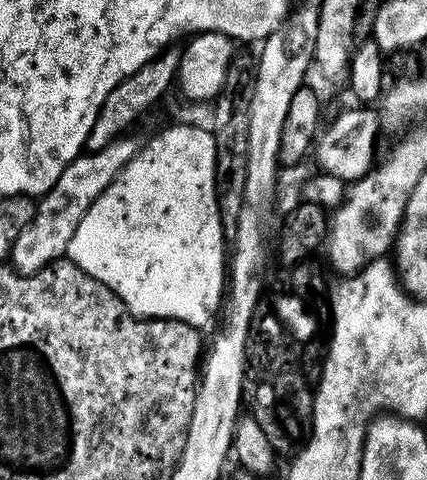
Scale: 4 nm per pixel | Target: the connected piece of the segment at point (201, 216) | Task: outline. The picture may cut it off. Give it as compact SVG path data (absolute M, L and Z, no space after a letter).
M177 123L174 127L169 127L166 131L161 131L149 144L142 146L138 150L137 154L133 156L133 160L125 166L124 169L119 172L115 177L115 181L105 190L105 192L99 196L95 202L91 205L88 216L79 221L79 225L75 229L75 237L71 237L71 245L67 252L68 258L72 259L73 262L79 264L82 269L88 271L106 281L111 281L112 286L115 288L118 297L125 302L127 309L133 314L142 319L178 319L184 323L190 323L192 327L201 329L204 328L204 323L212 317L213 314L218 314L219 308L223 303L223 296L227 291L227 240L225 234L223 233L223 225L221 224L221 214L219 213L219 205L217 204L217 154L215 153L215 141L213 140L212 134L208 130L205 131L201 127L192 127L189 123Z

